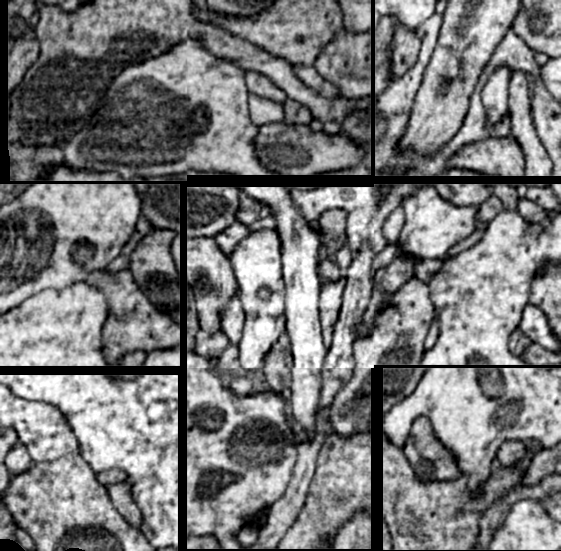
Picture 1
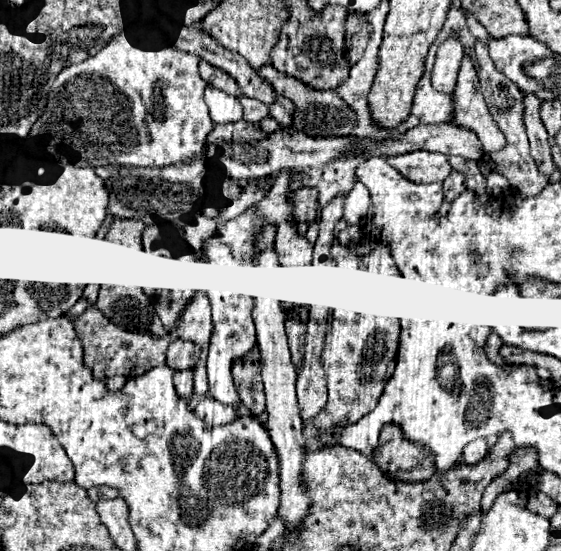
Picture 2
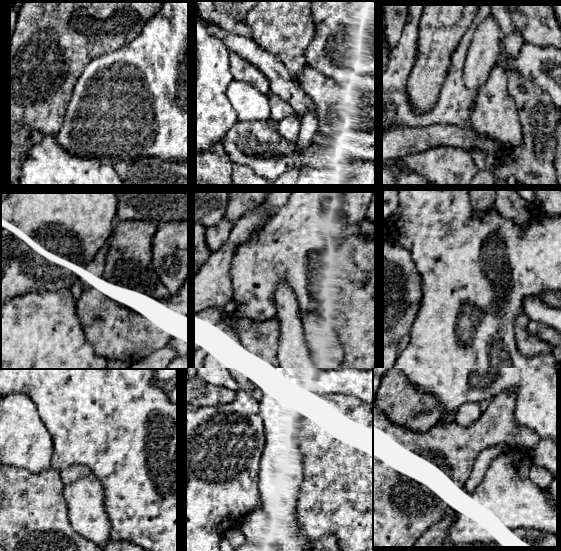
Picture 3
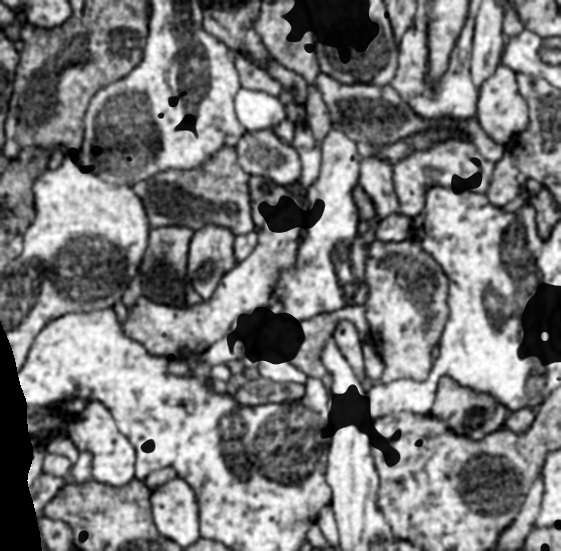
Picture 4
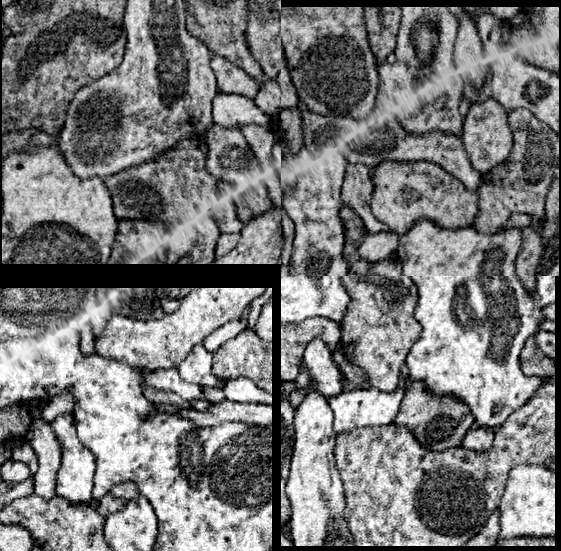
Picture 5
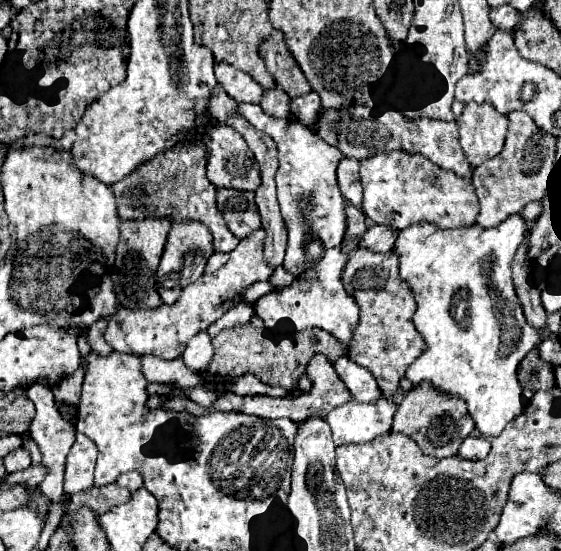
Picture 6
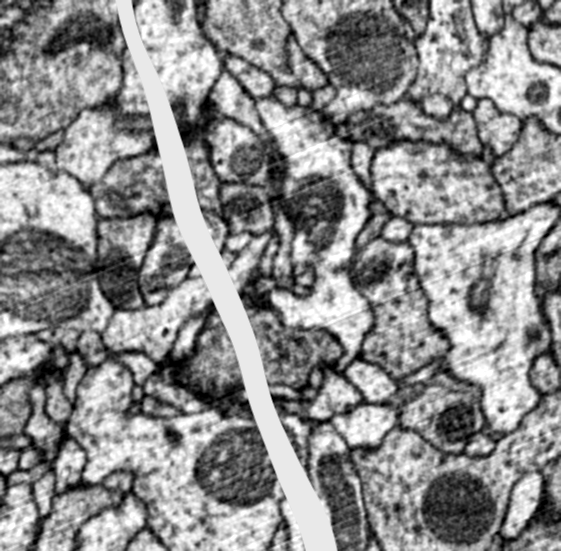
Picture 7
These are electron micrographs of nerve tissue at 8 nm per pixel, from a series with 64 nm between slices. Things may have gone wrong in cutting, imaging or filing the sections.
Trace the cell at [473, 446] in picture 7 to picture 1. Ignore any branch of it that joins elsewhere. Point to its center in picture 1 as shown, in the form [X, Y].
[511, 453]

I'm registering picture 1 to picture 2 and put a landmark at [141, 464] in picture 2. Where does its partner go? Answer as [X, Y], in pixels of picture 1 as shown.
[156, 444]

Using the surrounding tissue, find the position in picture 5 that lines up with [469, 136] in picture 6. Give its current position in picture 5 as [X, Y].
[474, 139]

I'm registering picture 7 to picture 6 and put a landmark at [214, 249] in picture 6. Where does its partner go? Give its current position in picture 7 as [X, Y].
[225, 246]

